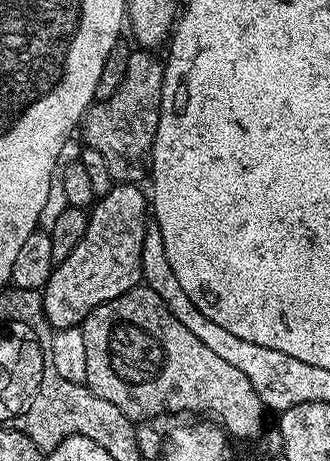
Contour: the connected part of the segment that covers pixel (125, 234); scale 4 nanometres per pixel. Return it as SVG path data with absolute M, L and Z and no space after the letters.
M113 183L105 196L99 197L91 205L88 212L86 234L82 234L82 242L74 246L70 258L53 267L46 286L42 289L44 298L44 313L53 329L74 328L83 325L84 319L95 308L102 306L115 296L126 294L130 289L141 283L142 277L142 238L146 238L146 230L150 223L150 200L145 189L140 184Z

